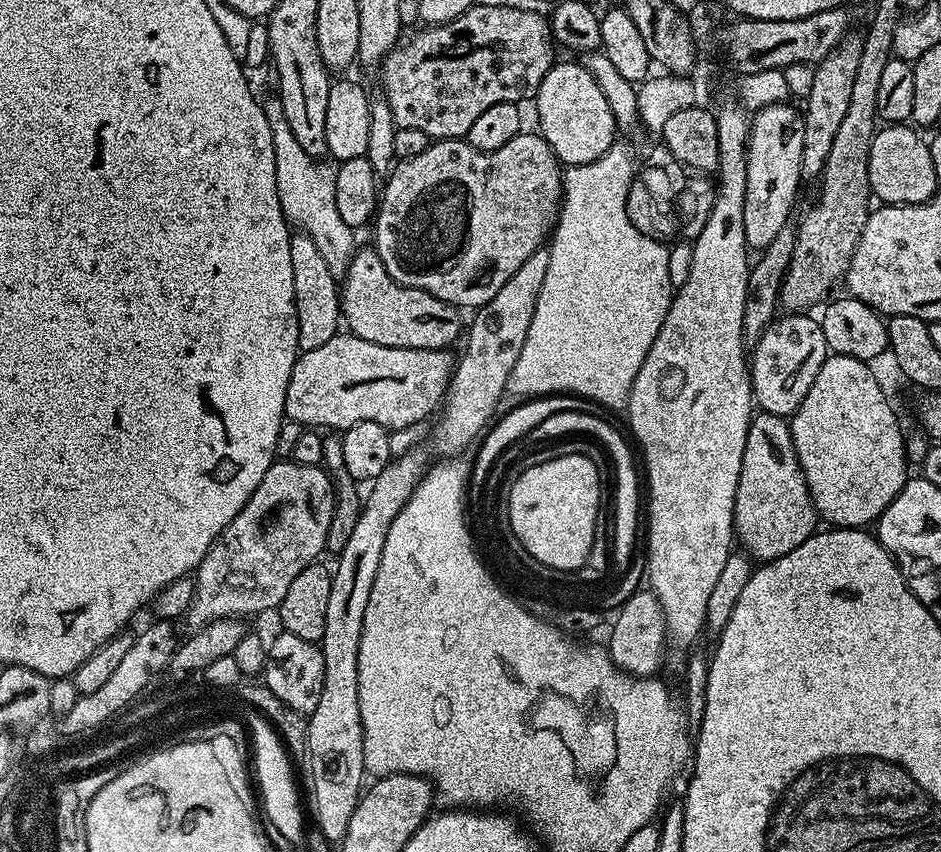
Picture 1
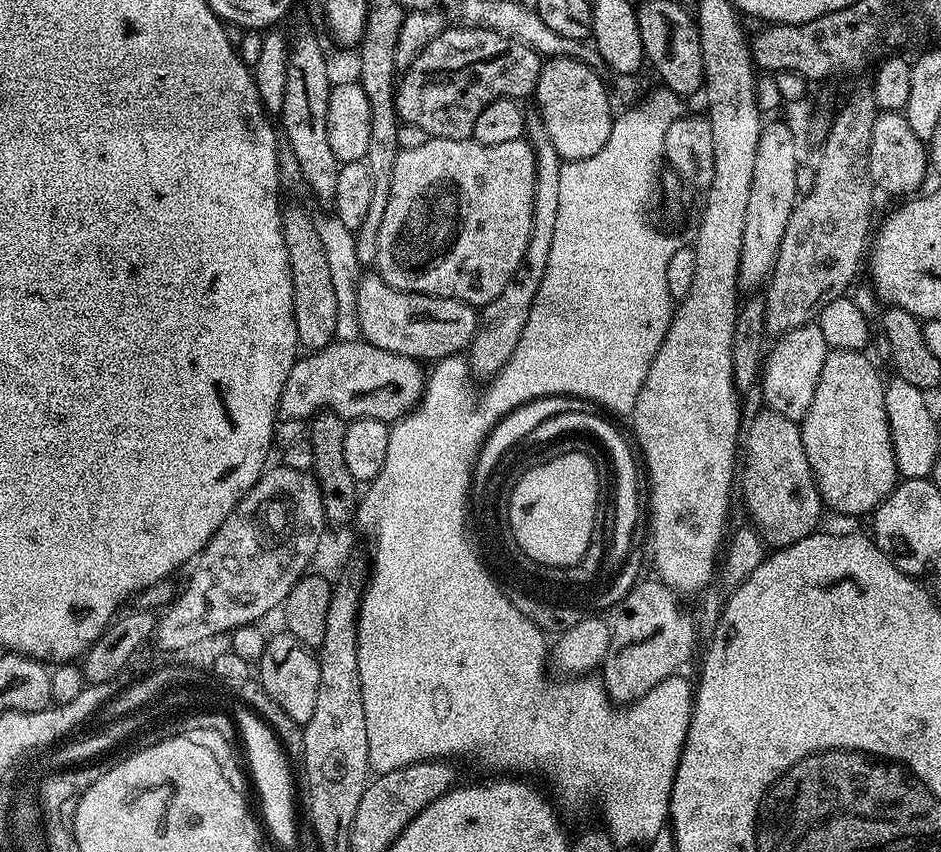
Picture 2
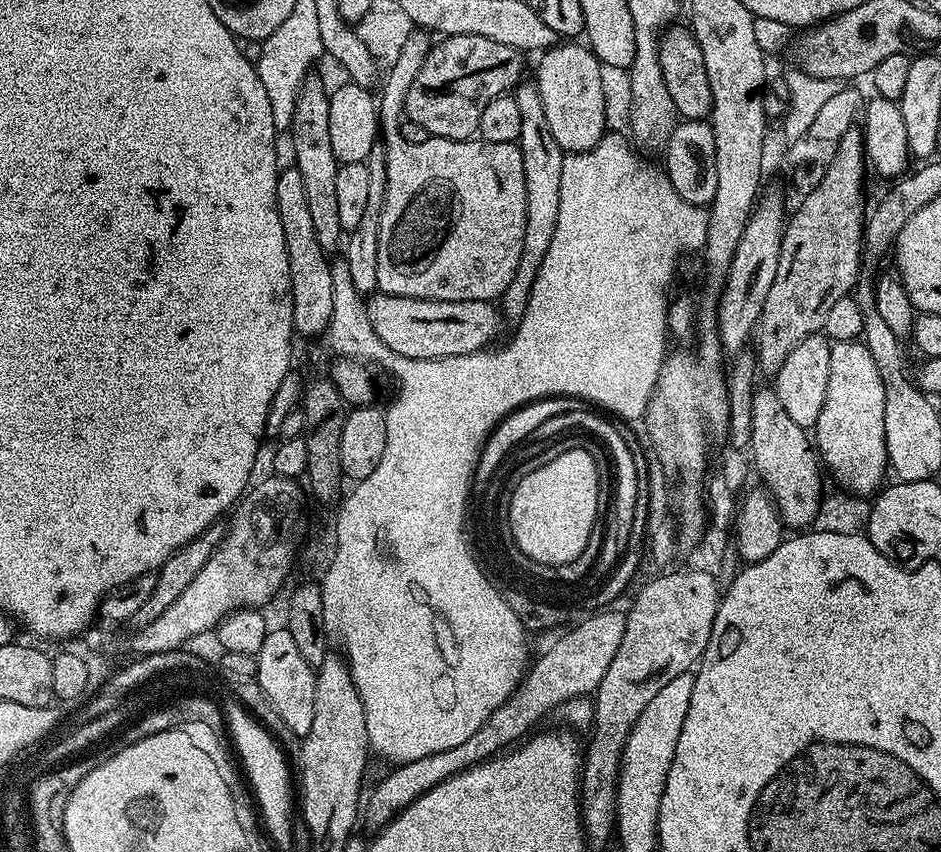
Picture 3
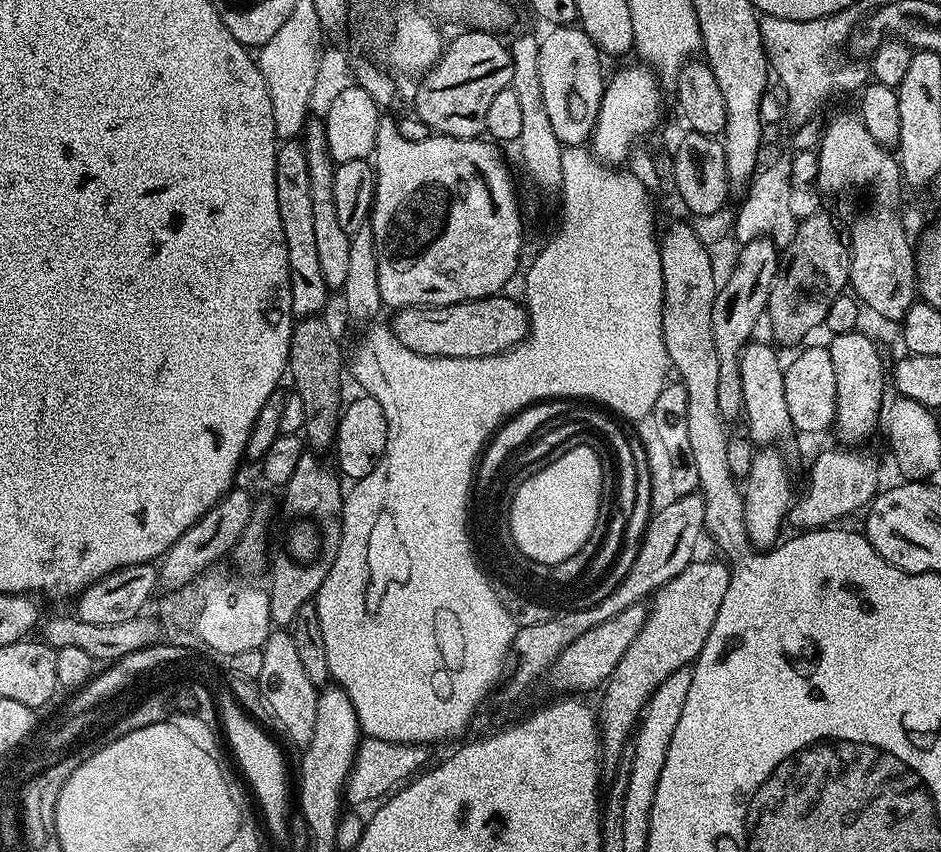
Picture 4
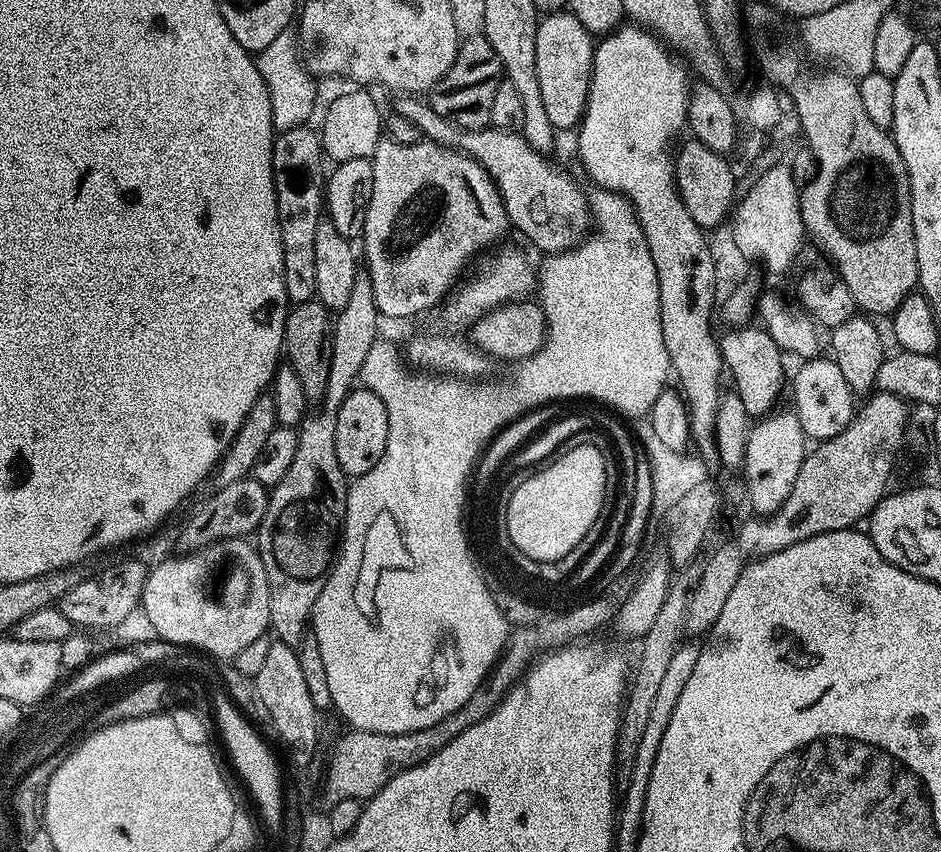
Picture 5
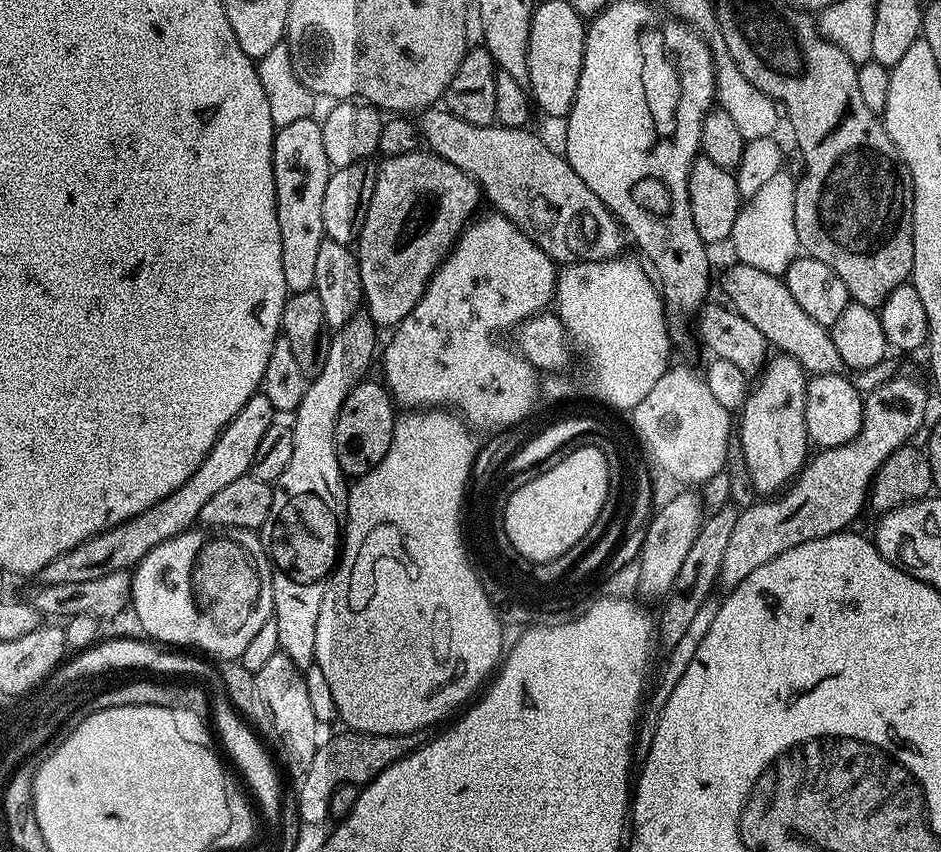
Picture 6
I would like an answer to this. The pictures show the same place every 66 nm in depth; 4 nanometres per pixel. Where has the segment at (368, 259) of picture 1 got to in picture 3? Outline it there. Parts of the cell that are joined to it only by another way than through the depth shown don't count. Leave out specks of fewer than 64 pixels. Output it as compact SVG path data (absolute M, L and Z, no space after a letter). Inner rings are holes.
M377 291L367 297L368 317L370 326L374 326L374 334L394 354L402 354L406 358L415 360L437 360L438 358L454 358L458 354L474 354L487 349L488 344L500 332L502 313L491 300L459 300L446 302L445 300L423 300L422 298L406 298L405 296L391 296Z

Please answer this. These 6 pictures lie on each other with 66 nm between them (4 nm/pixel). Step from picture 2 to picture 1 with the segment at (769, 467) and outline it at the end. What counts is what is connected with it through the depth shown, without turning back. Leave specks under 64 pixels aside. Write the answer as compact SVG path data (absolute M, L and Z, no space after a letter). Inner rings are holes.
M757 411L746 434L742 474L734 498L734 536L739 547L756 562L782 560L817 528L818 517L794 450L791 423L785 417Z

